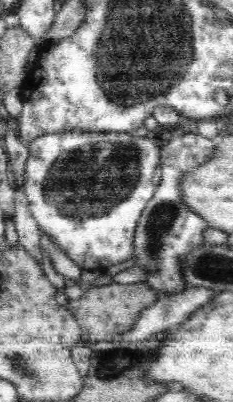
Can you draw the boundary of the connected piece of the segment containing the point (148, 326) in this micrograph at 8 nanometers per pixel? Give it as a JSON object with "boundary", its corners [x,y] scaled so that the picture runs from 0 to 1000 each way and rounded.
{"boundary":[[[811,711],[781,726],[742,726],[678,741],[657,759],[605,774],[597,794],[562,808],[554,823],[519,833],[515,848],[592,851],[700,818],[764,811],[931,731],[914,719]]]}

